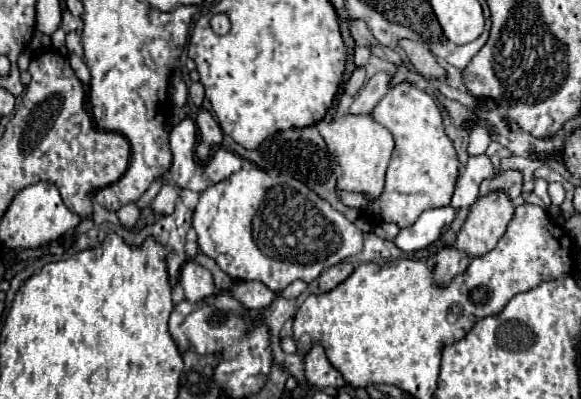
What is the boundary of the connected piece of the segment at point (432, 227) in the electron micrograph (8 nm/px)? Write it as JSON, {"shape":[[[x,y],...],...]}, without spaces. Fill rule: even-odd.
{"shape":[[[447,205],[447,207],[435,207],[435,209],[427,209],[417,221],[415,225],[403,229],[397,239],[395,245],[403,251],[417,251],[423,249],[427,245],[431,245],[433,241],[439,239],[441,229],[451,225],[453,219],[457,217],[457,209]]]}

